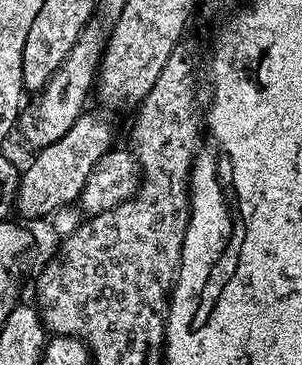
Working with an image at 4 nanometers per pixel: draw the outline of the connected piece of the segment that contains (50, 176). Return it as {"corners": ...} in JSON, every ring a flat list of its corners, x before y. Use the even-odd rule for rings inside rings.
{"corners":[[84,112,78,120,53,144,42,147,35,159,33,157,26,163,25,169,19,176,19,200,17,214,23,218,43,218,54,216,60,210,78,203,79,194,85,188,85,180,89,180,89,174,105,156,107,150,112,149,115,134,111,126,99,114]]}

